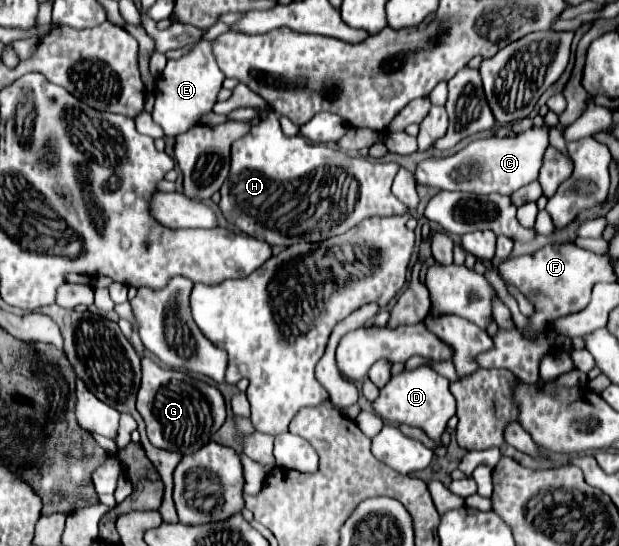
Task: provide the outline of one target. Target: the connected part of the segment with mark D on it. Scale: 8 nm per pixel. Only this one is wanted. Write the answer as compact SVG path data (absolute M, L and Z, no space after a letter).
M429 366L405 370L393 376L373 400L373 412L389 424L407 424L421 428L429 438L439 440L447 428L447 420L455 414L455 398L449 392L449 380Z

